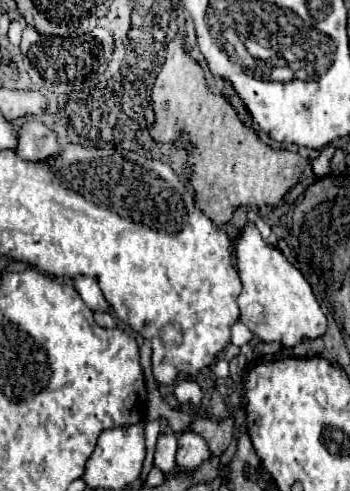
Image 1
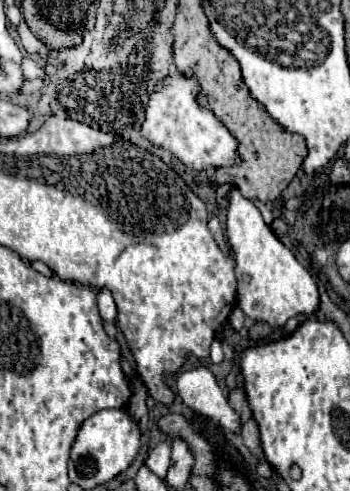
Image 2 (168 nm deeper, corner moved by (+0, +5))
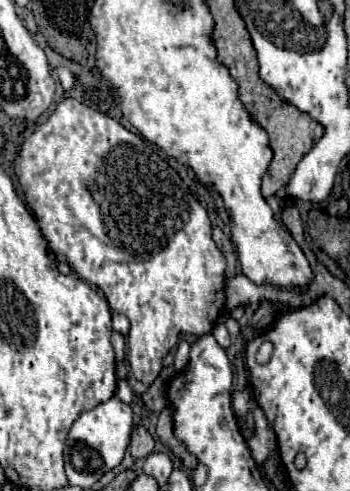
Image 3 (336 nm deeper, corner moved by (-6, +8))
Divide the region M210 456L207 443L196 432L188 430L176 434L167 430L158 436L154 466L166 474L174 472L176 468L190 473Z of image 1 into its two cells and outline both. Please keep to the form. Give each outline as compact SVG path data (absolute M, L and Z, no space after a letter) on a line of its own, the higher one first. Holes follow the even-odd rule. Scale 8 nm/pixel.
M167 432L158 436L154 453L154 466L163 473L172 473L177 468L176 455L178 450L178 434Z
M191 430L178 434L176 455L178 469L190 473L210 456L211 452L202 436Z

